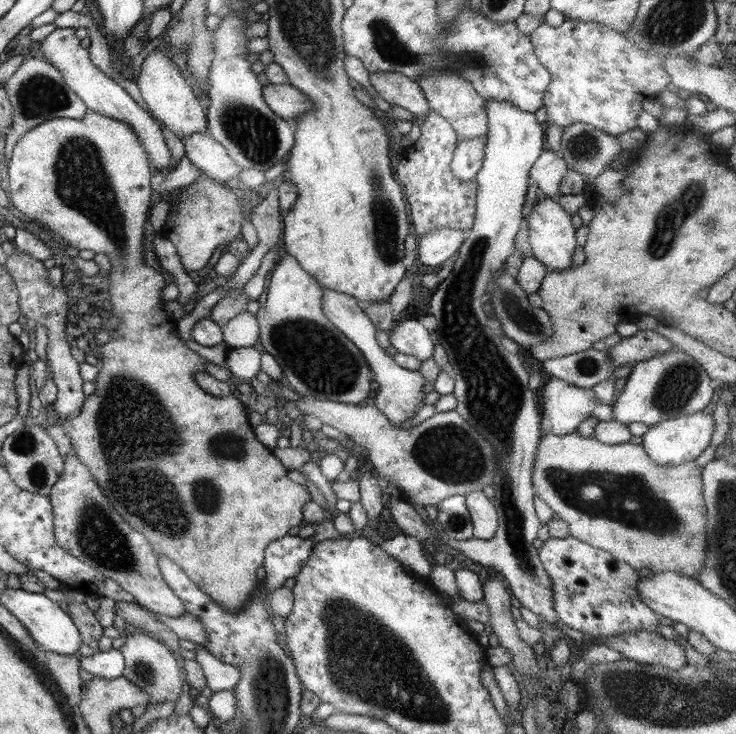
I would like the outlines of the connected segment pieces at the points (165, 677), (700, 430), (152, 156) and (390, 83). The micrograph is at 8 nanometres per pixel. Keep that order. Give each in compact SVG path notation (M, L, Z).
M135 631L125 636L125 642L118 649L124 658L122 677L131 681L135 687L147 693L147 704L163 703L165 701L175 702L185 682L182 678L182 670L172 652L163 646L157 639L142 631Z
M705 410L680 416L675 420L665 420L648 428L643 434L641 447L655 465L671 467L684 462L694 461L709 444L714 421Z
M59 28L52 30L40 41L36 46L38 50L41 51L43 58L49 64L53 65L60 73L65 82L65 84L83 101L83 104L93 112L99 112L101 116L107 116L107 118L113 118L113 120L119 120L123 124L127 124L137 140L139 140L143 150L147 152L148 162L151 168L154 170L171 170L169 167L171 154L169 153L169 148L165 145L165 139L163 139L163 134L161 133L161 127L155 123L153 117L149 115L143 108L137 105L137 102L129 96L129 94L118 84L116 84L111 78L107 77L103 72L101 72L89 59L87 48L82 48L79 39L75 37L75 30L73 28Z
M396 72L369 73L368 80L375 92L390 105L411 112L415 121L425 117L430 108L416 81Z

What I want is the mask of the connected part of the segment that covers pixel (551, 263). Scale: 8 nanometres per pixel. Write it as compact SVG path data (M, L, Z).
M545 196L535 200L533 208L529 210L527 216L528 235L527 242L531 247L531 256L535 260L539 260L546 270L559 271L570 268L571 256L573 256L573 248L575 248L575 231L571 225L571 217L565 212L556 200L551 200Z

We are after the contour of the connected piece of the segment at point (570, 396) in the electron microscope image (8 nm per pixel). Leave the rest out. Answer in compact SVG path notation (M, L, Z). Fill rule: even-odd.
M550 378L542 388L541 406L549 419L551 435L572 434L587 418L612 421L612 406L596 400L590 389L578 388L555 378Z

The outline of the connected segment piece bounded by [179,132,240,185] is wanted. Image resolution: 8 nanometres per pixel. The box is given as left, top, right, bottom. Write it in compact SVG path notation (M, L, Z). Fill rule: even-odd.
M195 132L179 138L188 162L221 184L234 185L239 168L227 151L207 132Z

